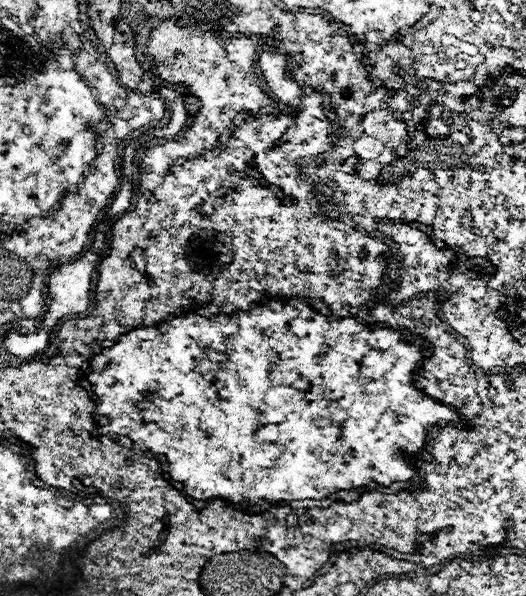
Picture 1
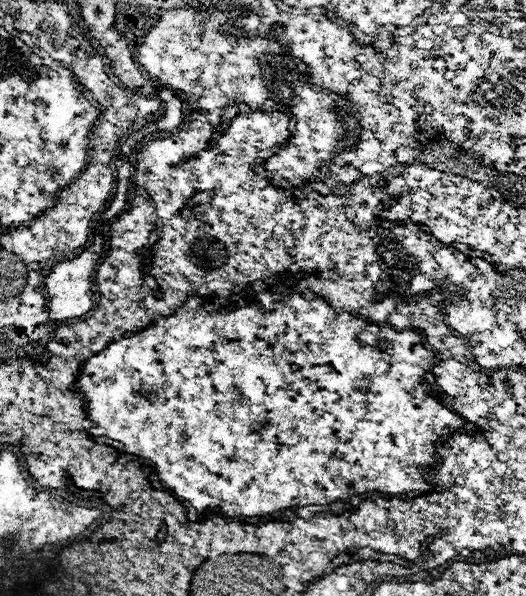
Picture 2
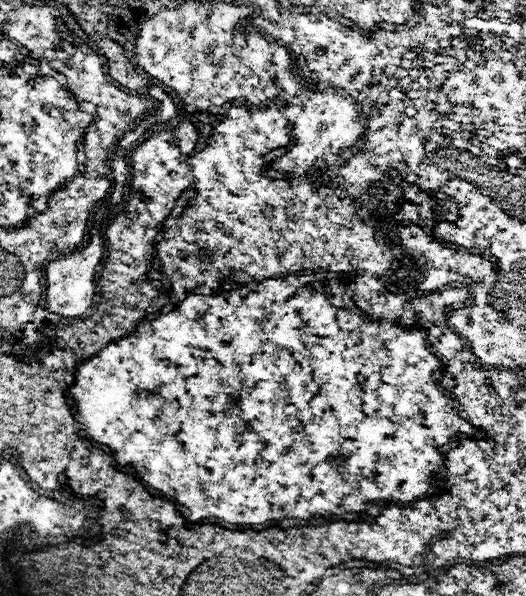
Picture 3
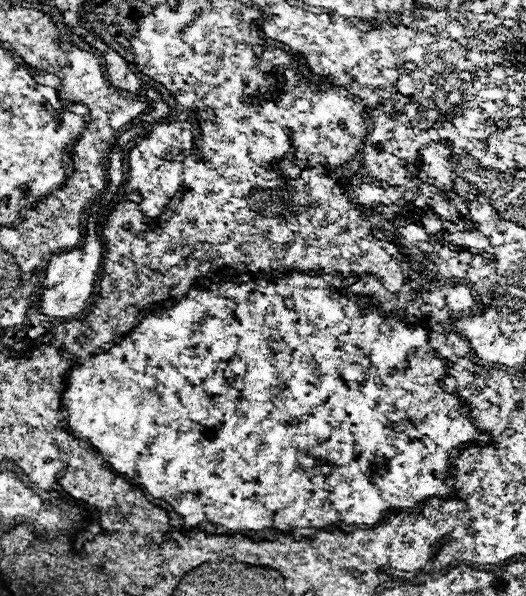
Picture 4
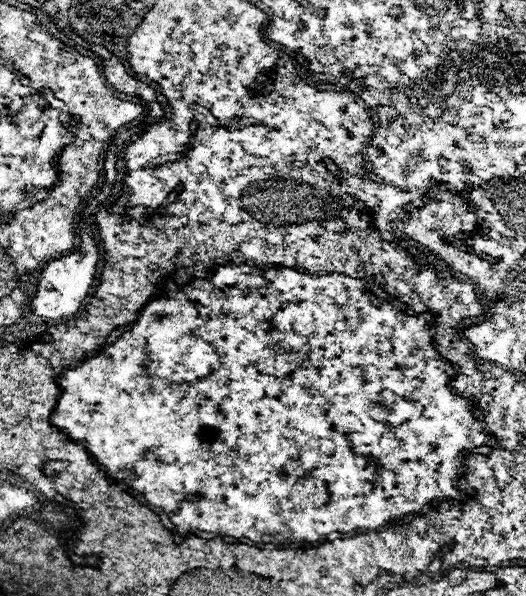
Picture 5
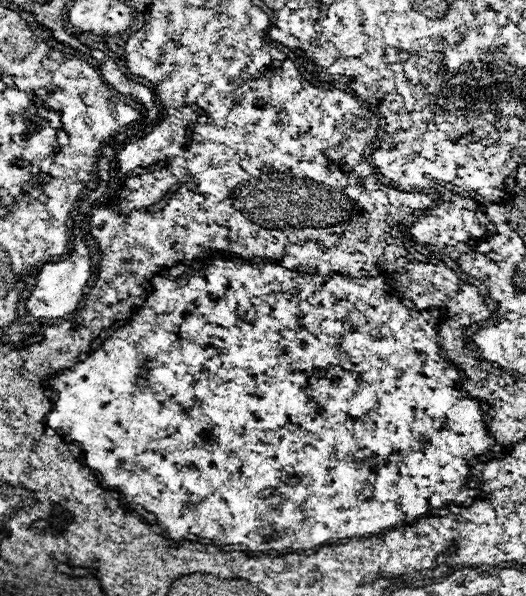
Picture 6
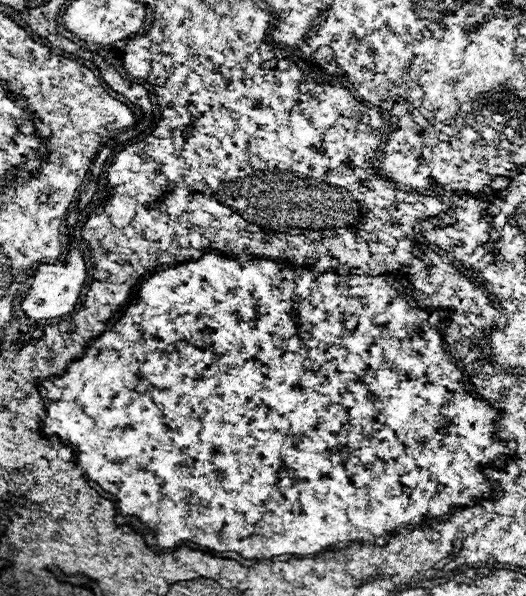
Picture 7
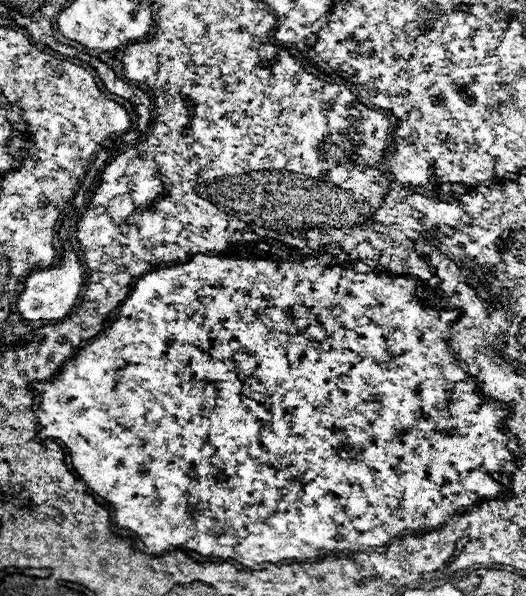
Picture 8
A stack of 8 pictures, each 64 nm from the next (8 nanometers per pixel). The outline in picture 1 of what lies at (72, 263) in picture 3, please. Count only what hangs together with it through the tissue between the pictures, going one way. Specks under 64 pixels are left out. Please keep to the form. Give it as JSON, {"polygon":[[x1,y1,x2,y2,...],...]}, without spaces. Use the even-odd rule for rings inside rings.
{"polygon":[[86,252,82,258,62,264,54,270,48,279,49,308,44,316,44,324,54,324,68,314,82,314,90,306,90,284,96,264,100,262,98,254]]}

